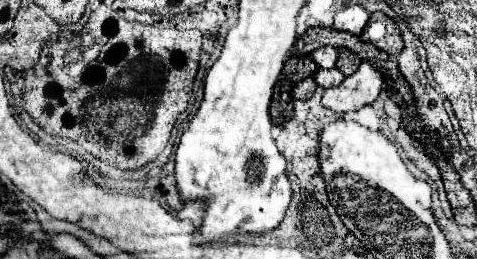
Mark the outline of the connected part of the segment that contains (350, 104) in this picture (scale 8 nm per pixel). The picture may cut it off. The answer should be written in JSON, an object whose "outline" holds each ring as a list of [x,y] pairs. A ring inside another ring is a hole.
{"outline":[[[362,61],[356,73],[346,77],[338,87],[330,87],[324,91],[322,105],[336,113],[358,111],[360,107],[376,101],[382,83],[384,79],[380,71],[376,71],[368,61]]]}

